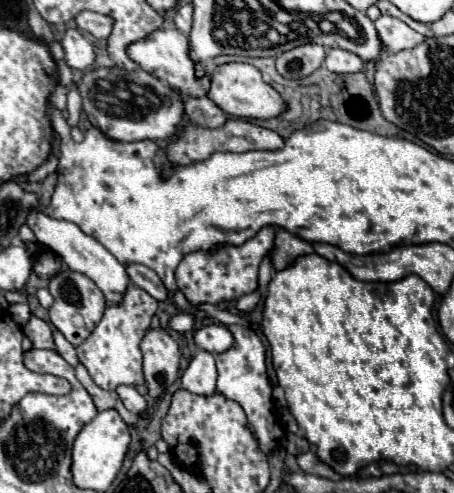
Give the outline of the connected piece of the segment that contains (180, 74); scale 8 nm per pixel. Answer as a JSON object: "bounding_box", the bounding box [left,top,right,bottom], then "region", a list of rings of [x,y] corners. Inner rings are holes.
{"bounding_box":[128,28,210,96],"region":[[[160,28],[156,32],[152,32],[150,36],[146,36],[144,40],[132,42],[128,46],[128,56],[142,70],[168,82],[172,88],[176,88],[180,92],[186,92],[190,96],[206,96],[206,92],[208,92],[210,80],[208,80],[208,76],[204,76],[200,80],[194,76],[194,64],[188,58],[188,38],[184,34],[180,34],[176,28]]]}

